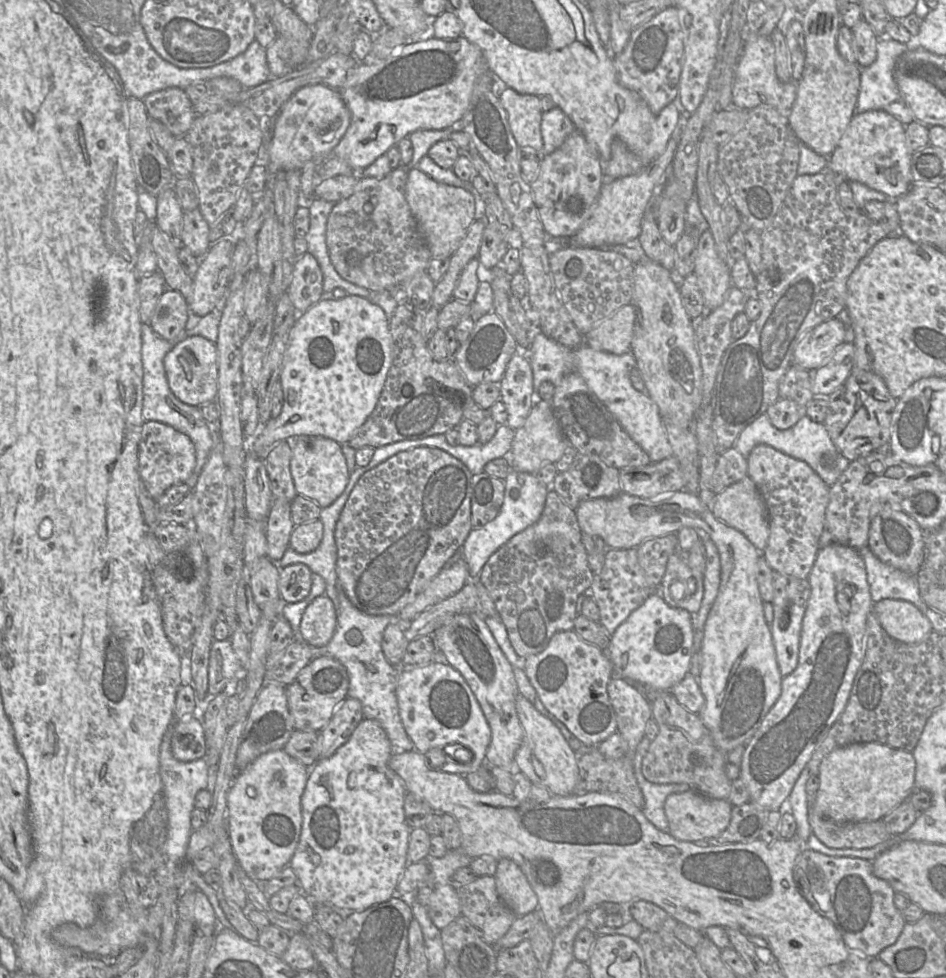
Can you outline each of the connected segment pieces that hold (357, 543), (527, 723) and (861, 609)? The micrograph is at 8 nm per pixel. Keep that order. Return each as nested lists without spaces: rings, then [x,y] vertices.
[[[434,447],[399,452],[365,472],[351,491],[336,523],[336,574],[350,602],[367,615],[395,615],[438,574],[472,530],[472,473],[457,458]]]
[[[520,693],[516,697],[516,711],[523,729],[523,740],[515,753],[514,768],[521,771],[532,784],[547,788],[552,795],[576,793],[579,771],[575,751],[562,733]]]
[[[833,542],[819,549],[807,581],[810,595],[802,620],[797,666],[791,674],[782,678],[780,696],[745,744],[740,764],[739,778],[747,787],[750,802],[768,812],[784,811],[783,802],[790,795],[801,771],[844,711],[853,681],[864,659],[866,621],[874,603],[859,550],[848,546]]]

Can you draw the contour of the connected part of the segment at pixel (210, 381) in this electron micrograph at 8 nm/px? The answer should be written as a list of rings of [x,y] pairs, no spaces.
[[[191,336],[177,343],[164,358],[168,385],[181,402],[201,406],[216,401],[218,392],[218,363],[215,343],[202,336]]]

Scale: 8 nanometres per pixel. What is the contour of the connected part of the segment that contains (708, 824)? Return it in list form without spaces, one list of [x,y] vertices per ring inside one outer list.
[[[697,791],[671,794],[664,804],[669,834],[680,841],[705,842],[715,840],[729,825],[732,805],[727,800],[709,798]]]

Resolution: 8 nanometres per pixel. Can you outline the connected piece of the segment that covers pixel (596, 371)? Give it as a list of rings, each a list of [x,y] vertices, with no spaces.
[[[535,331],[531,335],[529,347],[522,351],[525,352],[530,361],[533,372],[533,406],[538,402],[536,394],[542,382],[551,382],[556,387],[566,374],[578,372],[587,386],[616,417],[631,439],[647,453],[651,463],[673,456],[673,450],[668,441],[664,422],[657,405],[647,394],[636,390],[631,384],[629,373],[637,367],[636,359],[631,351],[617,355],[594,350],[585,343],[571,349],[547,337],[540,331]]]

